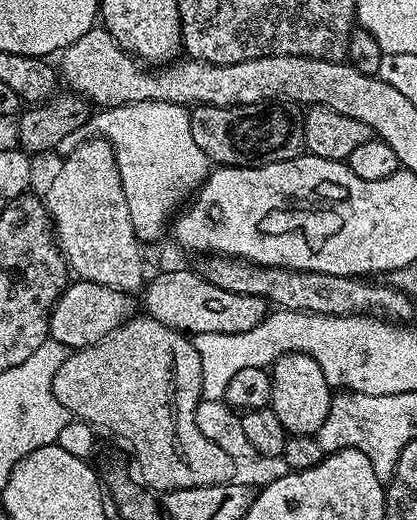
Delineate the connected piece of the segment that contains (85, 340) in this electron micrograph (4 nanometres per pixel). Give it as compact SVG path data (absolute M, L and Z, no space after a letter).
M76 279L69 282L66 290L52 306L52 315L48 318L48 334L51 339L69 349L92 347L133 318L132 299L133 296L127 291L110 289L94 281Z

